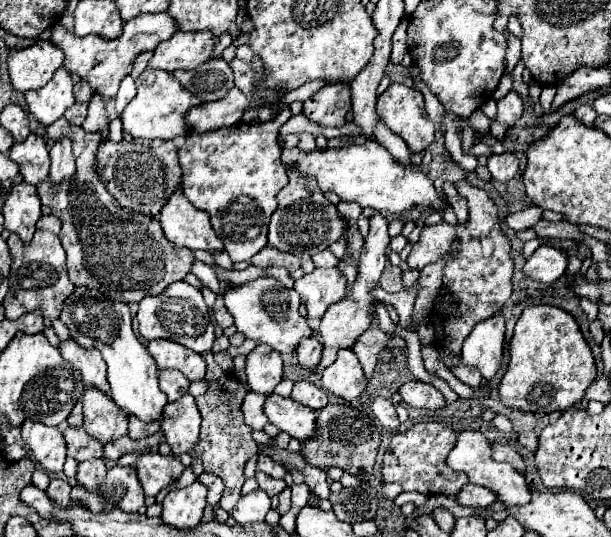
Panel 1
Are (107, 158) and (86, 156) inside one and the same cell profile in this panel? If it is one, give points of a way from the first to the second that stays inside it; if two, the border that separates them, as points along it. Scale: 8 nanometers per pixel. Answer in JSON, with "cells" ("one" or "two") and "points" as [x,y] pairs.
{"cells":"two","points":[[101,141],[96,152],[97,173],[103,180],[108,192],[114,196],[122,208],[133,210],[135,214],[141,213],[157,217]]}

